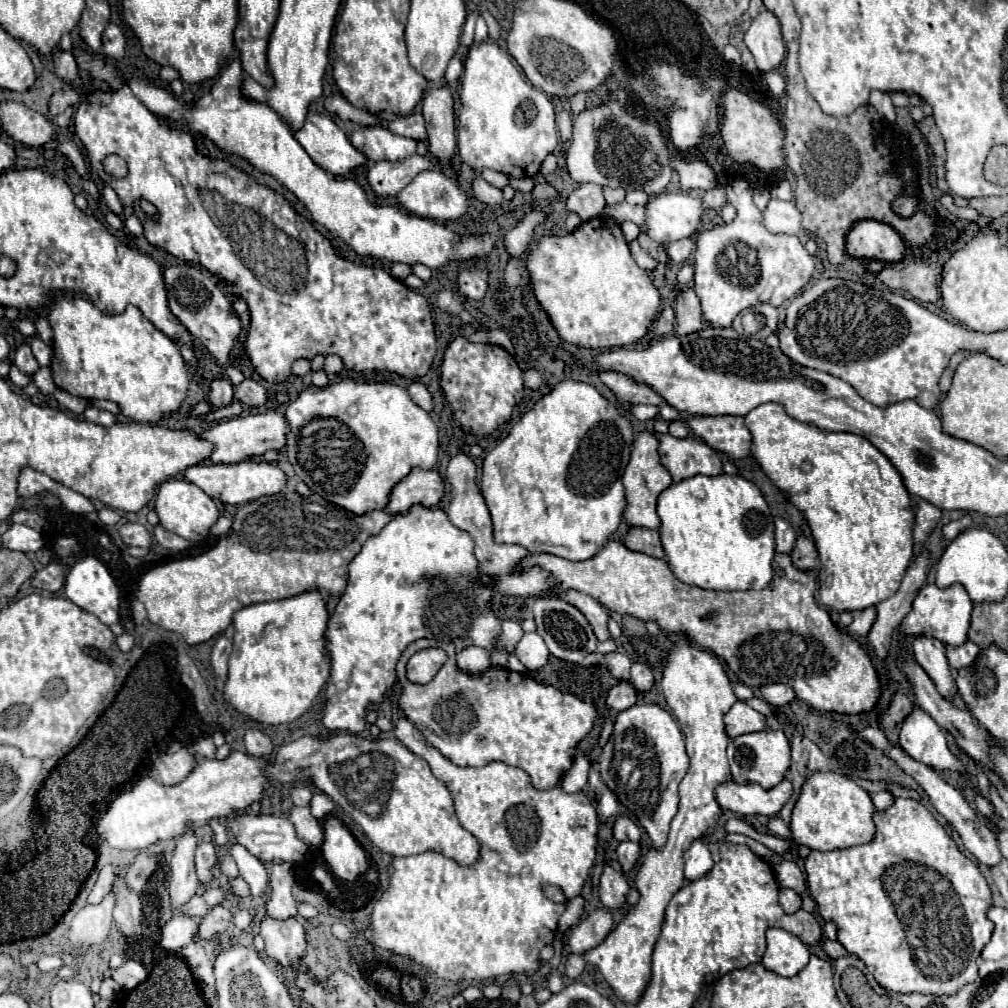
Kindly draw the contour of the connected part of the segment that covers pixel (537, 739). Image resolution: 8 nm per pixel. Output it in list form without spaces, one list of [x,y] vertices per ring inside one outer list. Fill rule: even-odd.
[[[428,638],[412,642],[400,656],[396,672],[398,672],[398,684],[402,688],[400,698],[398,698],[402,712],[406,714],[410,722],[418,726],[418,730],[424,734],[428,744],[432,744],[442,756],[446,756],[456,766],[486,766],[494,760],[506,762],[510,766],[518,766],[530,776],[530,784],[536,790],[550,790],[562,780],[562,776],[570,770],[574,762],[574,752],[576,752],[578,742],[584,736],[588,736],[588,732],[594,726],[596,708],[592,704],[586,704],[572,694],[564,694],[550,684],[540,684],[524,674],[512,672],[508,668],[498,668],[498,666],[490,666],[486,672],[478,676],[462,672],[456,666],[456,648],[452,642],[446,644],[446,642],[428,640]],[[432,646],[444,648],[448,654],[448,662],[440,668],[440,672],[436,674],[432,682],[412,684],[406,678],[408,658],[416,654],[418,650],[432,648]]]

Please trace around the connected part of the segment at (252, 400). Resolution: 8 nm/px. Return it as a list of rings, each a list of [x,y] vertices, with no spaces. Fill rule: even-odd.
[[[244,378],[234,390],[234,398],[244,402],[246,406],[254,408],[254,406],[262,406],[262,402],[268,402],[270,394],[266,392],[266,388],[262,384],[258,384],[250,378]]]

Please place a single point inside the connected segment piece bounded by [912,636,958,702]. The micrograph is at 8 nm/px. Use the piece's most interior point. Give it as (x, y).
(928, 652)

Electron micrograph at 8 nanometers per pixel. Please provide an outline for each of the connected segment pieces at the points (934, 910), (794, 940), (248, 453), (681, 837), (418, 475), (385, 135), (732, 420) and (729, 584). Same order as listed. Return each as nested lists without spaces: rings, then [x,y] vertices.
[[[910,798],[894,800],[894,804],[888,810],[874,814],[874,824],[876,824],[876,836],[870,844],[852,846],[852,848],[844,848],[844,850],[832,850],[832,852],[818,852],[818,850],[810,852],[810,856],[804,860],[810,896],[816,900],[820,916],[824,920],[834,920],[836,922],[836,926],[838,926],[837,941],[850,954],[856,954],[858,958],[864,960],[866,968],[874,974],[876,982],[882,988],[892,990],[892,992],[920,992],[920,994],[934,994],[934,996],[956,994],[962,986],[966,986],[966,984],[970,984],[978,978],[976,960],[980,958],[980,952],[988,944],[988,940],[992,936],[992,930],[994,930],[994,924],[986,918],[986,912],[992,906],[992,894],[990,894],[988,882],[982,876],[982,872],[978,870],[978,866],[958,850],[956,842],[950,838],[946,828],[918,800],[910,800]]]
[[[770,928],[766,932],[766,940],[768,948],[760,962],[762,966],[766,966],[766,970],[788,978],[798,974],[808,964],[810,960],[808,946],[802,944],[798,936],[780,928]]]
[[[266,412],[266,414],[250,414],[250,416],[230,418],[226,422],[220,422],[216,426],[200,432],[198,438],[214,444],[214,450],[208,456],[210,462],[214,462],[214,464],[236,464],[236,462],[242,462],[242,460],[252,458],[252,456],[262,456],[266,450],[284,448],[288,430],[290,430],[288,422],[282,414]]]
[[[678,640],[668,654],[662,678],[662,692],[672,714],[678,718],[680,730],[686,738],[686,752],[690,756],[690,768],[680,782],[678,814],[672,820],[664,848],[650,848],[642,858],[642,866],[636,872],[636,888],[640,892],[638,904],[628,910],[624,920],[616,926],[616,930],[608,934],[608,938],[600,946],[584,954],[590,964],[598,966],[614,994],[626,1004],[636,1004],[650,982],[650,956],[660,934],[660,924],[664,922],[664,910],[670,898],[684,886],[682,856],[696,838],[716,832],[722,810],[718,806],[714,790],[722,782],[732,780],[726,758],[726,746],[730,738],[724,728],[724,714],[738,698],[734,696],[730,680],[722,670],[718,658],[708,650],[690,646],[686,640]]]
[[[414,468],[402,482],[398,482],[392,492],[386,510],[392,516],[406,514],[414,504],[432,508],[444,496],[444,480],[436,470]]]
[[[358,128],[350,134],[354,148],[364,152],[372,164],[380,160],[402,160],[416,154],[416,142],[390,134],[384,128]]]
[[[694,416],[688,420],[688,426],[716,452],[732,458],[742,460],[750,456],[750,430],[744,424],[744,416]]]
[[[692,476],[670,484],[658,496],[660,540],[666,562],[684,584],[706,590],[762,590],[772,580],[774,520],[760,490],[742,476]]]

